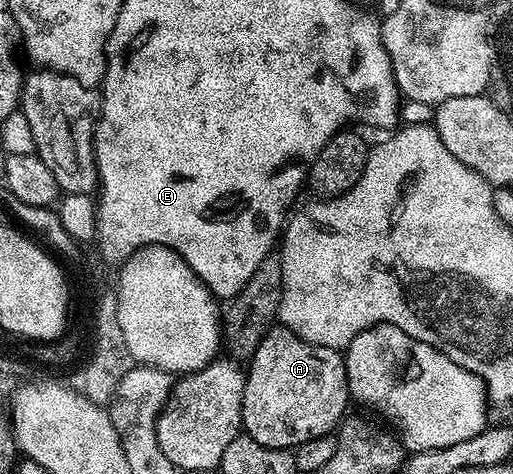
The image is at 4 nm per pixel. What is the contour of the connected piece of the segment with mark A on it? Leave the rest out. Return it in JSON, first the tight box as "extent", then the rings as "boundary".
{"extent":[242,325,348,449],"boundary":[[[282,325],[272,326],[251,355],[243,381],[242,430],[261,445],[294,449],[313,437],[332,434],[348,414],[347,361],[334,347],[305,341]]]}

